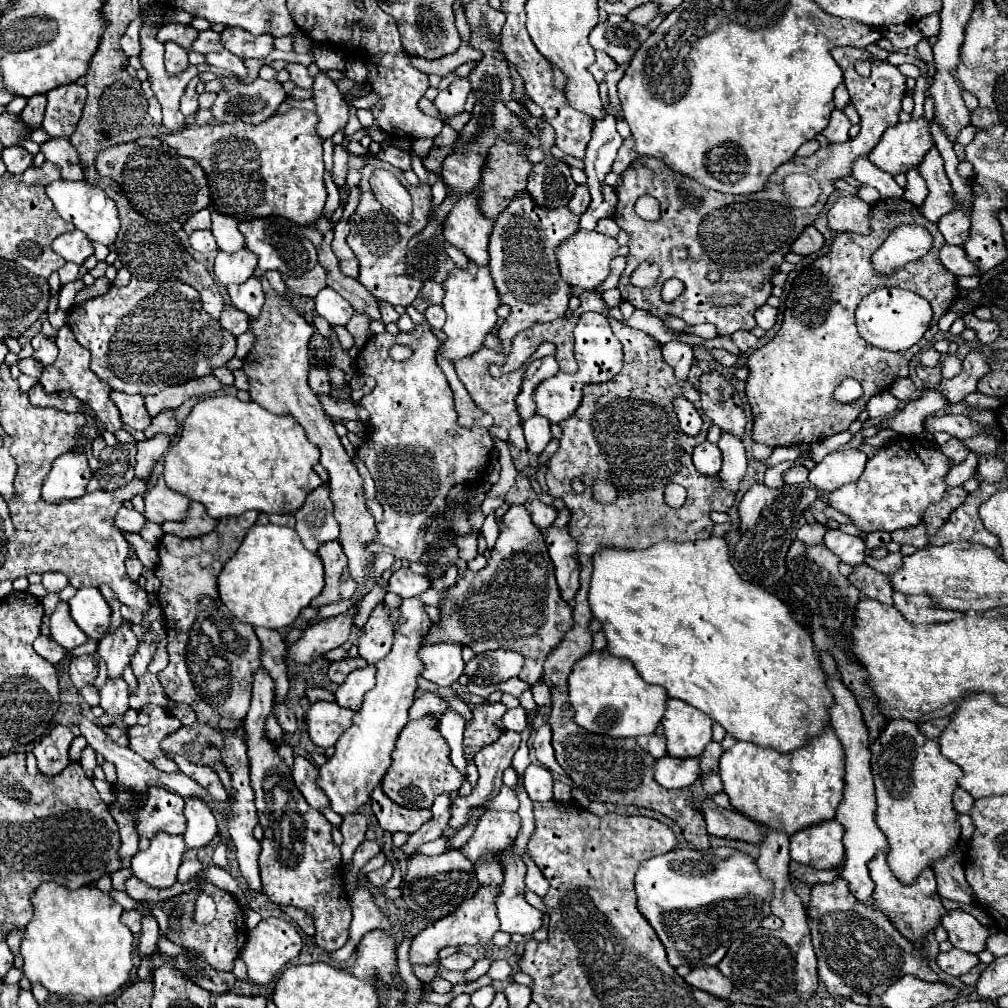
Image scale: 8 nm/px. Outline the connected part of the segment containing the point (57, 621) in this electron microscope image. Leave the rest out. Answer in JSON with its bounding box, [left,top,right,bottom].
[50,602,88,648]

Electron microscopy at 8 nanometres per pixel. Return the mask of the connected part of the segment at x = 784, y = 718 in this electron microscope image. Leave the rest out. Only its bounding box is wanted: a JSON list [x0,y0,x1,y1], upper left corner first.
[588,534,834,752]

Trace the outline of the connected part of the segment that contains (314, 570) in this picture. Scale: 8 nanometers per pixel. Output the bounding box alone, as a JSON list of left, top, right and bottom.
[218,524,324,630]

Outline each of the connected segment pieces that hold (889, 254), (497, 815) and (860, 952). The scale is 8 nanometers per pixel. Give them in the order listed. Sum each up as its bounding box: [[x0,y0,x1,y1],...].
[[874,224,932,272],[460,810,522,862],[808,876,936,996]]

